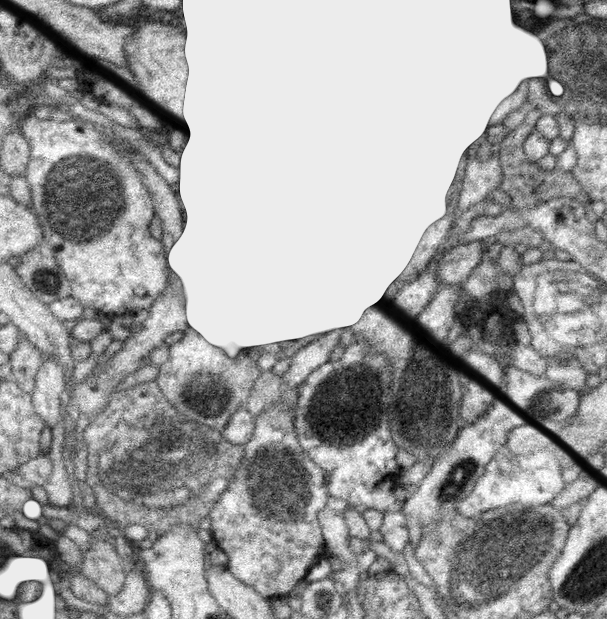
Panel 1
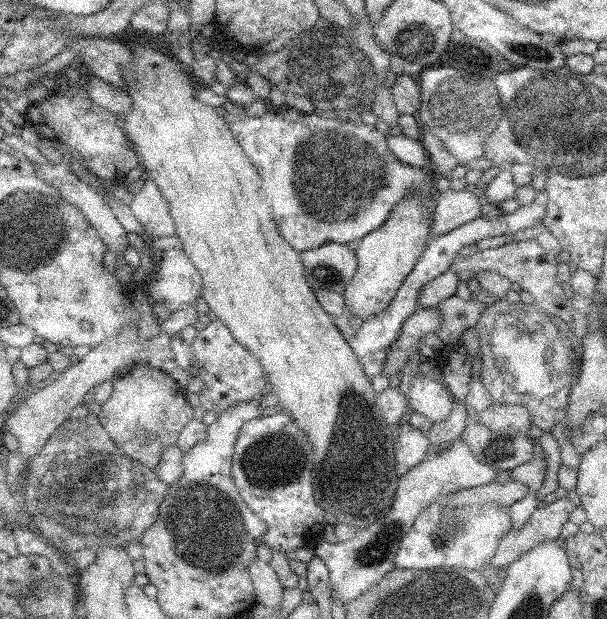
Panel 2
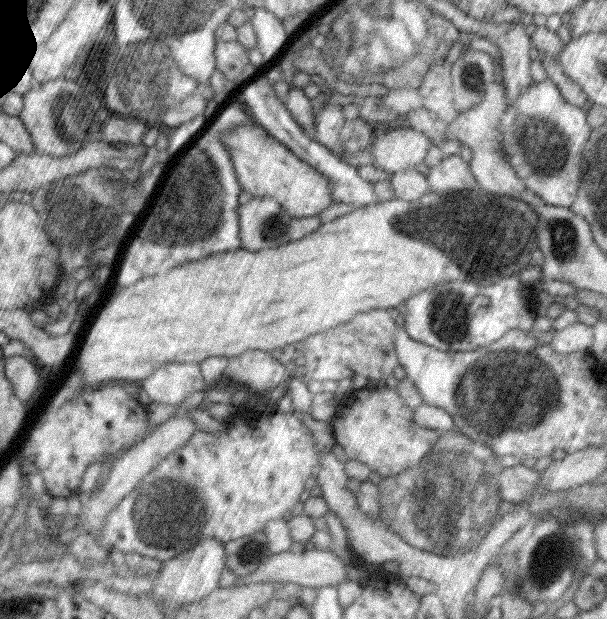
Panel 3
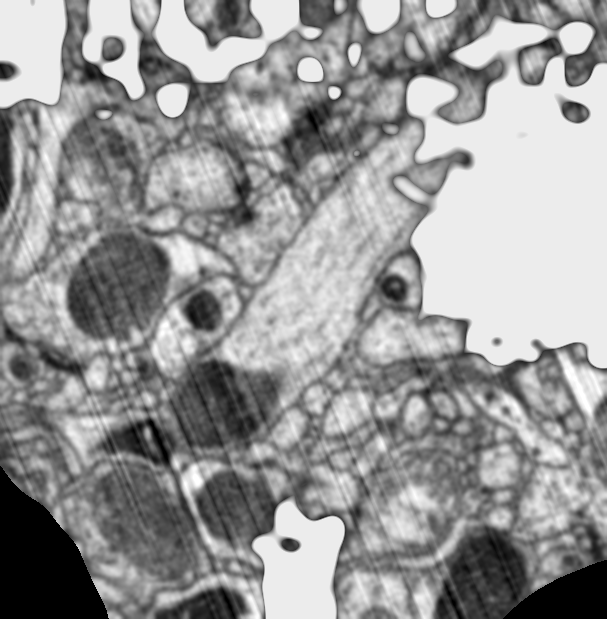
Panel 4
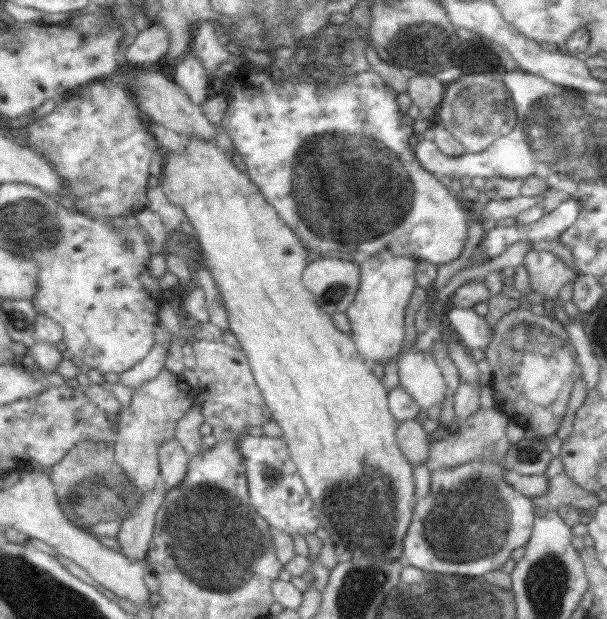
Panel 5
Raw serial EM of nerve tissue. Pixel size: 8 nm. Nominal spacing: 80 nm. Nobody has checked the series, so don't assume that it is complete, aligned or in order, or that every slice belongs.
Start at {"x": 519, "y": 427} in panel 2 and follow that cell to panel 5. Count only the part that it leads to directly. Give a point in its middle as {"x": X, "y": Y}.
{"x": 483, "y": 435}

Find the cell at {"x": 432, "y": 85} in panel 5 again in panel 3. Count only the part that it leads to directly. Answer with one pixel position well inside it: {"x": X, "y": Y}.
{"x": 129, "y": 130}

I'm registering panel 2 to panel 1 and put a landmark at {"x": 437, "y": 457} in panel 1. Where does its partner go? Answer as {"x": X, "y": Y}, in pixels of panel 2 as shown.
{"x": 364, "y": 516}

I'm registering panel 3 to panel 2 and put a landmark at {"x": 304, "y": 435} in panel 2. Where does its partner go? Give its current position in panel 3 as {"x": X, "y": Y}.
{"x": 429, "y": 279}

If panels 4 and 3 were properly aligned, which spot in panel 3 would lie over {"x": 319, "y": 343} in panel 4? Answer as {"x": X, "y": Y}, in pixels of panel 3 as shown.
{"x": 372, "y": 227}

